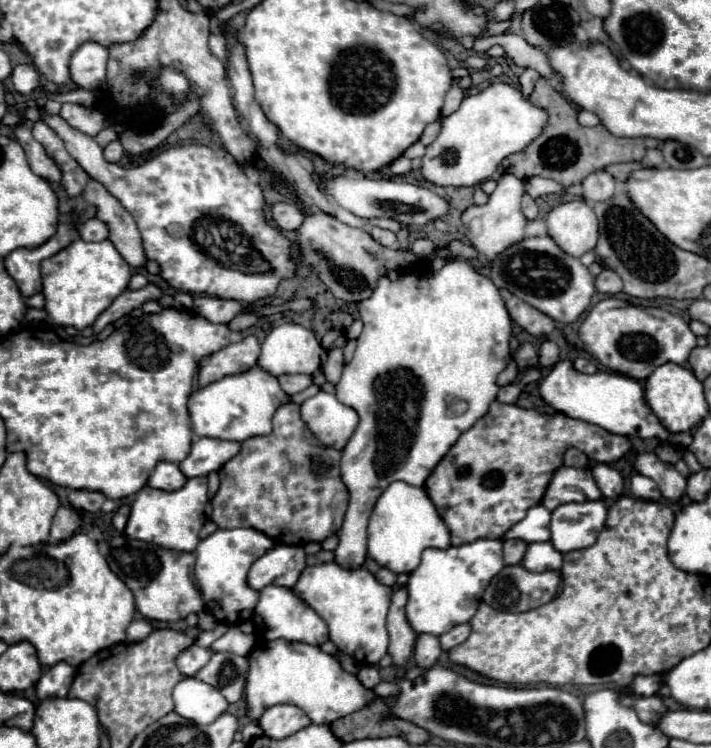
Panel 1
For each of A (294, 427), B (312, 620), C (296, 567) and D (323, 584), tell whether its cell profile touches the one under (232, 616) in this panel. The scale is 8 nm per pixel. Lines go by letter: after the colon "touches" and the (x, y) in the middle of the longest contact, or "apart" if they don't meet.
A: touches (252, 528)
B: touches (256, 603)
C: touches (250, 567)
D: apart

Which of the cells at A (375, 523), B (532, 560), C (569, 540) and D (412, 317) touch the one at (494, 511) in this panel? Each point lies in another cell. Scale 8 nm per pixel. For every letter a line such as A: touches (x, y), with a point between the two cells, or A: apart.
A: touches (438, 514)
B: apart
C: apart
D: touches (456, 441)

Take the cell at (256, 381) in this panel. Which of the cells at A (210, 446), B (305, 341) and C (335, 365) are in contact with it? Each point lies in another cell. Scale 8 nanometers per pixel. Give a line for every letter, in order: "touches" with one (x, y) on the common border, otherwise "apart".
A: touches (218, 438)
B: touches (267, 371)
C: apart

